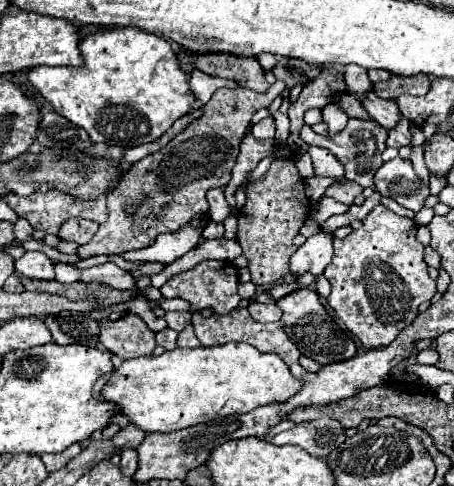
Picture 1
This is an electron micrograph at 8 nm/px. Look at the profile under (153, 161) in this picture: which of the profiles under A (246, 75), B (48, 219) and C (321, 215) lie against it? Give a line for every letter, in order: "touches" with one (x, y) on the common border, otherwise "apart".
A: touches (253, 90)
B: touches (107, 209)
C: apart

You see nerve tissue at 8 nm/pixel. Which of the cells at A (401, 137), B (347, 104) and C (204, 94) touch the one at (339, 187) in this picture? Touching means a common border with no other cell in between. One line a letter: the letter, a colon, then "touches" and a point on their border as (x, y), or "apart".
A: apart
B: apart
C: apart

